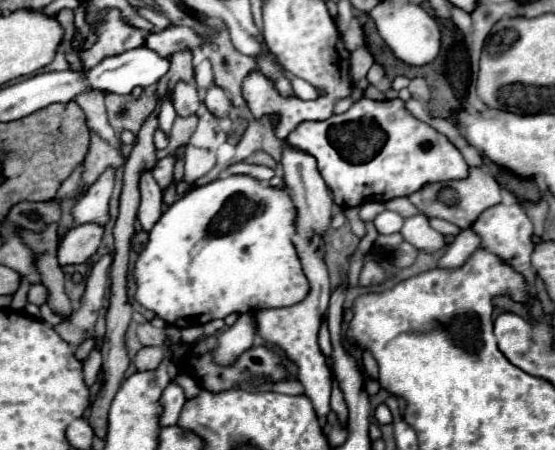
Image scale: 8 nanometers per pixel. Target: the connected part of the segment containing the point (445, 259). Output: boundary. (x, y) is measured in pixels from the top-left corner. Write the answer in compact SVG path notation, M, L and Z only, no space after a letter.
M464 229L456 235L454 243L448 245L446 253L440 257L438 267L440 269L458 269L466 263L466 259L480 247L480 239L472 235L472 229Z

